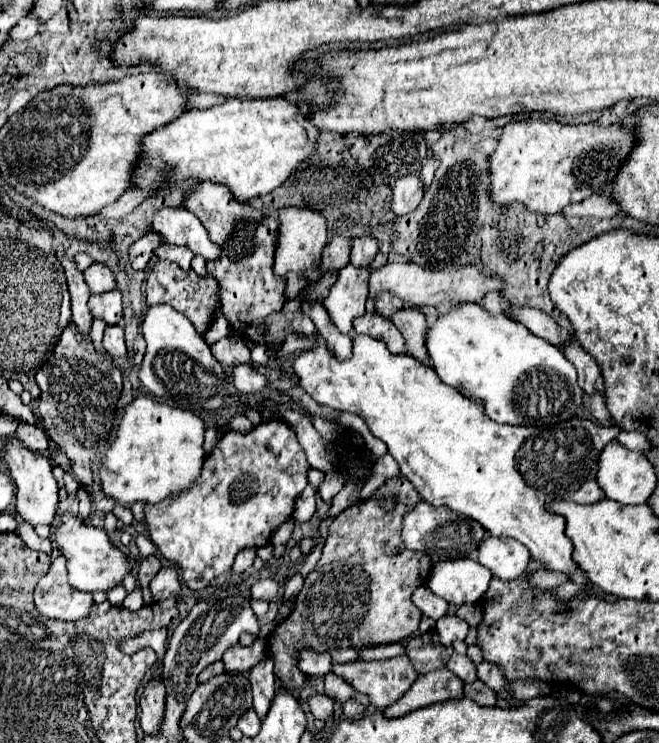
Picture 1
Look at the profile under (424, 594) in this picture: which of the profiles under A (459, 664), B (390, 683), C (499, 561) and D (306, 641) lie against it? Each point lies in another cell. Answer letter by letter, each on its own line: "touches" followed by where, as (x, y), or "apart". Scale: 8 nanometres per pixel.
A: apart
B: apart
C: apart
D: touches (412, 599)

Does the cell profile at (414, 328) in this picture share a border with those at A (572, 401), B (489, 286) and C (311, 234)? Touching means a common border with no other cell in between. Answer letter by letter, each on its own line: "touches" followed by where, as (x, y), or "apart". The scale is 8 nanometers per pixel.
A: touches (425, 345)
B: touches (411, 306)
C: apart

